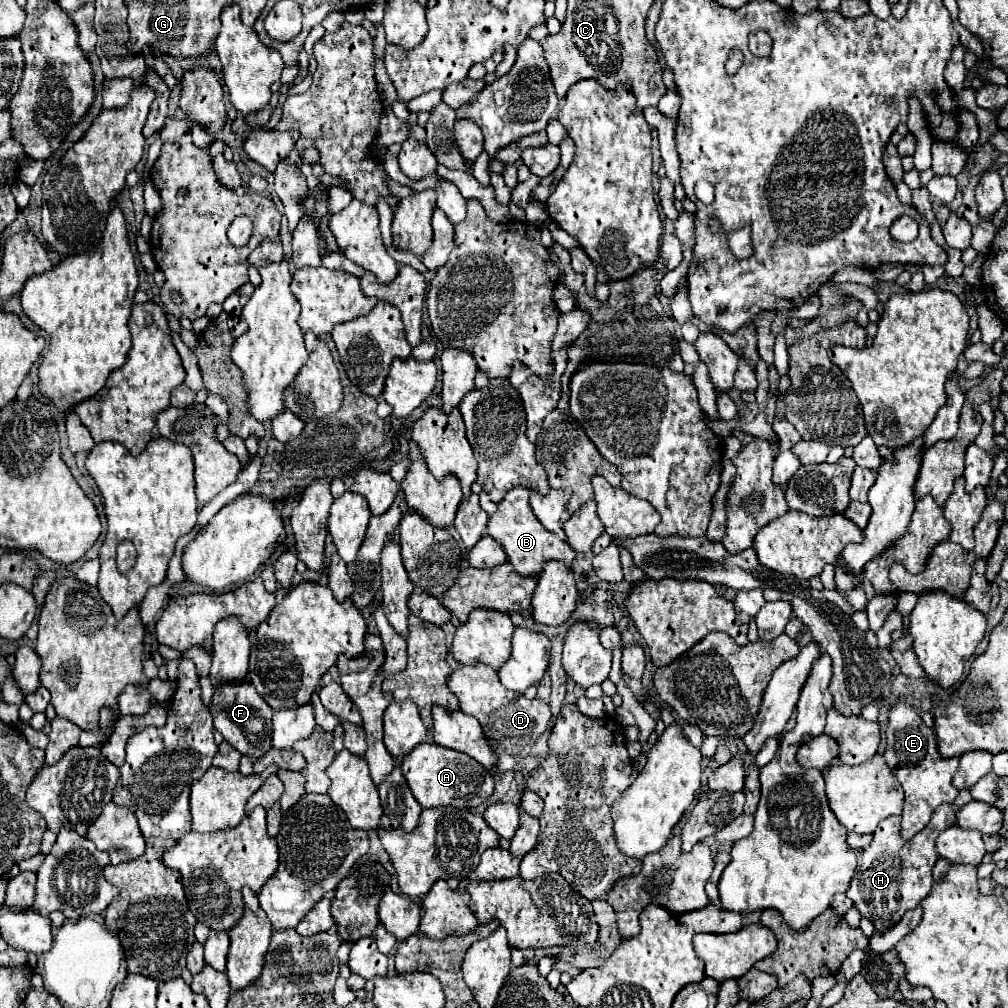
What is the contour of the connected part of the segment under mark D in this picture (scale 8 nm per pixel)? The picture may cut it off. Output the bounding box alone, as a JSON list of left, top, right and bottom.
[449,663,551,773]

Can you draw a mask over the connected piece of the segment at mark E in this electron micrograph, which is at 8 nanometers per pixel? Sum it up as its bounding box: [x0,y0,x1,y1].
[885,703,959,839]

